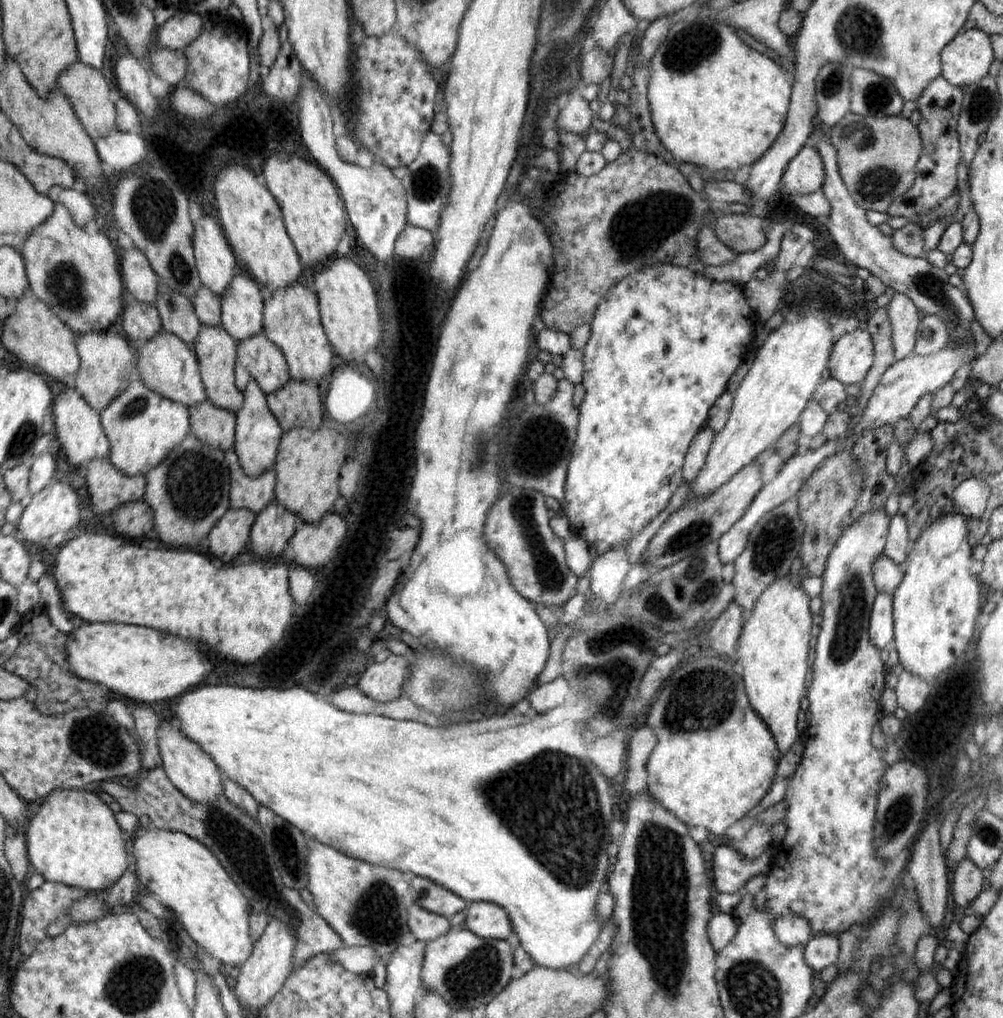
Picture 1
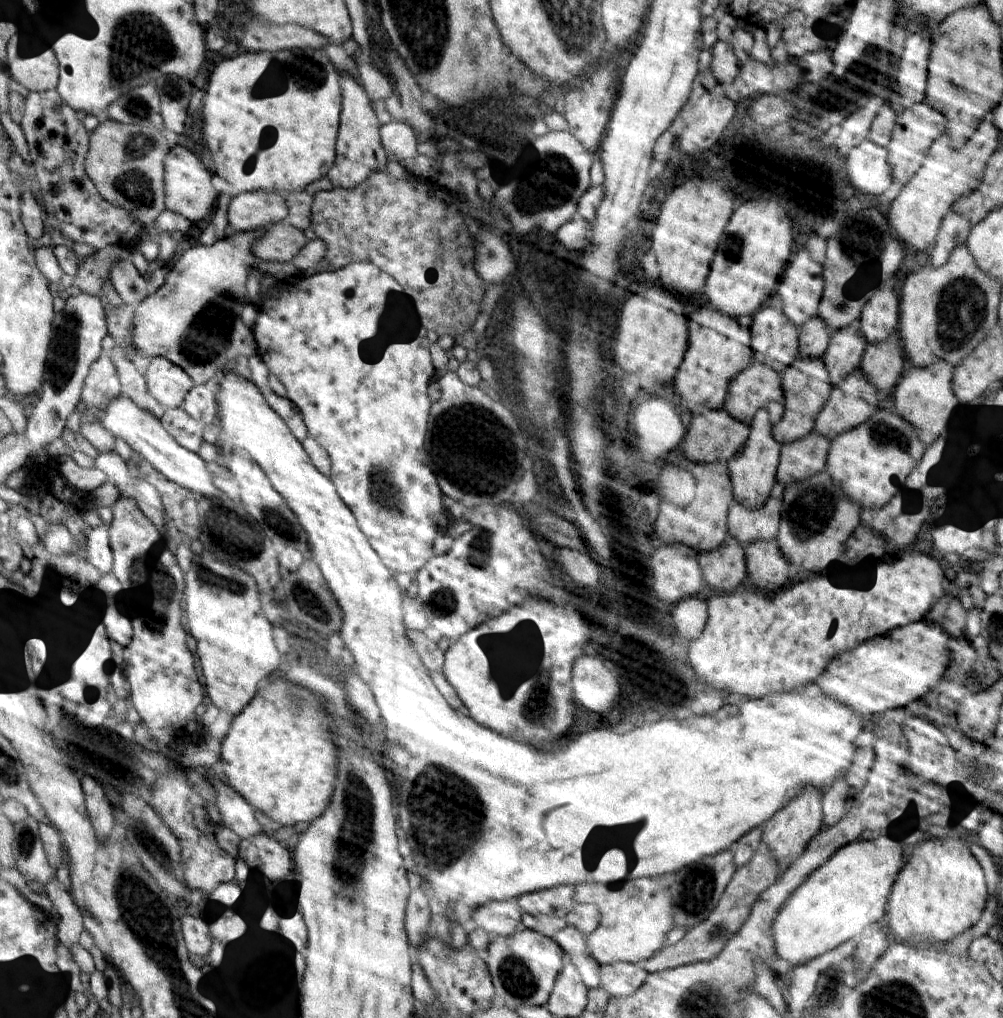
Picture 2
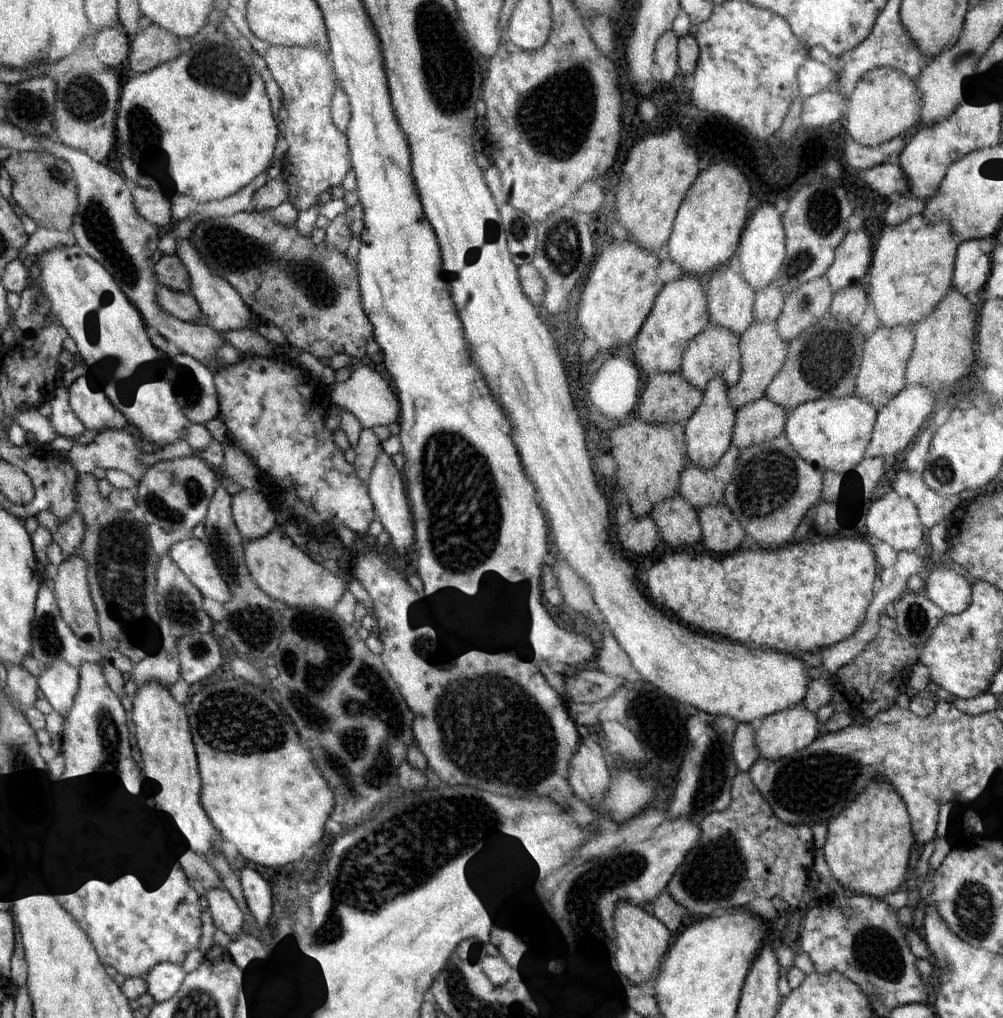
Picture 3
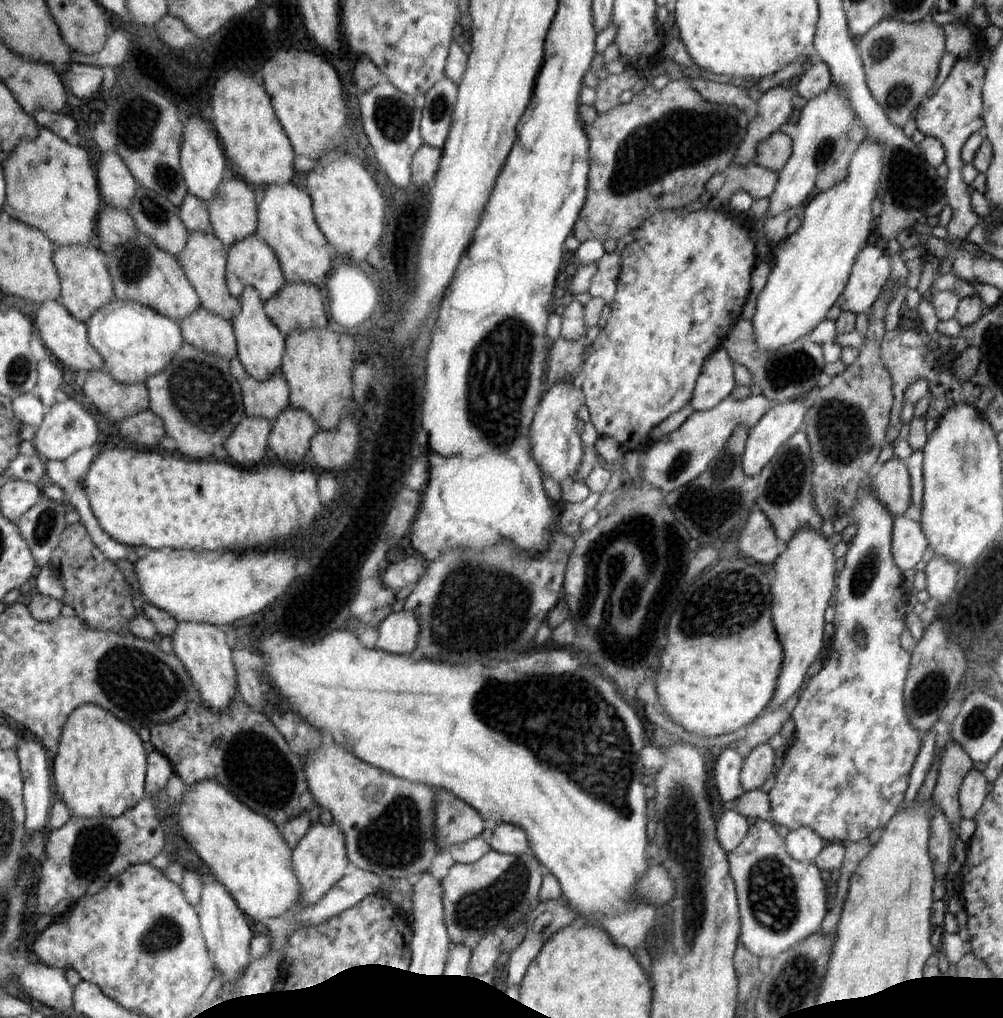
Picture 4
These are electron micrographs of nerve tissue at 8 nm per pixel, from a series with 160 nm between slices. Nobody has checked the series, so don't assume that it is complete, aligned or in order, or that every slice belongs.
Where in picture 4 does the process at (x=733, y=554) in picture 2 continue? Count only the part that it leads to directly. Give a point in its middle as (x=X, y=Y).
(x=291, y=429)

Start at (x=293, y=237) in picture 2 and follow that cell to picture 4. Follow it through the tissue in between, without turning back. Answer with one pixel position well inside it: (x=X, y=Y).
(x=772, y=152)

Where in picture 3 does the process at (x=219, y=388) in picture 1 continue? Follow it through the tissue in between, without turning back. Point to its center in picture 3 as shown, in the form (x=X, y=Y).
(x=764, y=352)

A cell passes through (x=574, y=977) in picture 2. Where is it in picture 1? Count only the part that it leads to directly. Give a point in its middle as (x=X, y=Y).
(x=430, y=1012)

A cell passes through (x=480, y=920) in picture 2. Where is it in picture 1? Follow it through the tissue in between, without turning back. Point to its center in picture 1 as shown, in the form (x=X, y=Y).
(x=486, y=920)

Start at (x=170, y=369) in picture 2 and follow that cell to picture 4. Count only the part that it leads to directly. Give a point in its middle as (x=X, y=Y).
(x=869, y=272)

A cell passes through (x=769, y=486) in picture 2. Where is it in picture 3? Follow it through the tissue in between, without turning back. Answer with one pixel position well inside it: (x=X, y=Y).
(x=711, y=429)

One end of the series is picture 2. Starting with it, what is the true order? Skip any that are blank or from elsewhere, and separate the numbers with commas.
2, 1, 4, 3

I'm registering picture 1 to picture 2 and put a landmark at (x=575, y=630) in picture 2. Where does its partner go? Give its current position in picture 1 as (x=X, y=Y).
(x=417, y=619)

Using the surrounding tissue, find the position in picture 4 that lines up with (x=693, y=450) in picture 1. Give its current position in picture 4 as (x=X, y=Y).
(x=705, y=367)

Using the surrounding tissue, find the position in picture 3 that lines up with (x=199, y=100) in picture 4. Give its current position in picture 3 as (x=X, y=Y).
(x=752, y=206)

